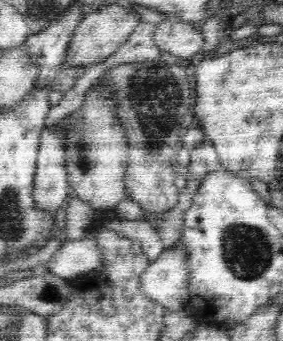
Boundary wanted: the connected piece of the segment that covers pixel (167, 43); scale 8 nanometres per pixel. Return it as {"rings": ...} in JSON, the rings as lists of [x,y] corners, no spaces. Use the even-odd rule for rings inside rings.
{"rings":[[[172,19],[156,25],[154,42],[159,50],[183,59],[198,58],[205,44],[200,28]]]}

